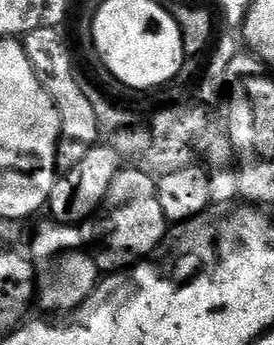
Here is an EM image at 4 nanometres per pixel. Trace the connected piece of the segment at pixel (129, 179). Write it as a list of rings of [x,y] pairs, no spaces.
[[[135,168],[117,170],[102,209],[79,227],[83,249],[100,272],[127,270],[155,255],[169,230],[170,224],[158,204],[156,179]]]

